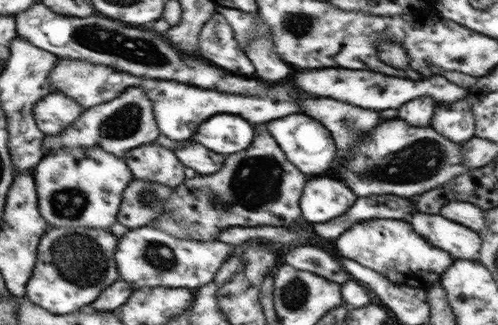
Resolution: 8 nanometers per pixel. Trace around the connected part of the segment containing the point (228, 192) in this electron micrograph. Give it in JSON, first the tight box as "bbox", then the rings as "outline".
{"bbox":[151,130,306,240],"outline":[[[256,130],[256,138],[250,148],[230,154],[226,158],[222,168],[214,174],[198,174],[191,179],[185,179],[181,185],[174,187],[174,194],[168,202],[164,202],[165,212],[154,218],[151,226],[158,227],[162,231],[180,238],[181,240],[214,240],[214,236],[220,230],[233,226],[253,227],[258,224],[289,227],[290,224],[302,224],[302,212],[300,212],[300,194],[306,186],[306,174],[302,173],[294,163],[290,162],[279,144],[274,142],[270,132]]]}

